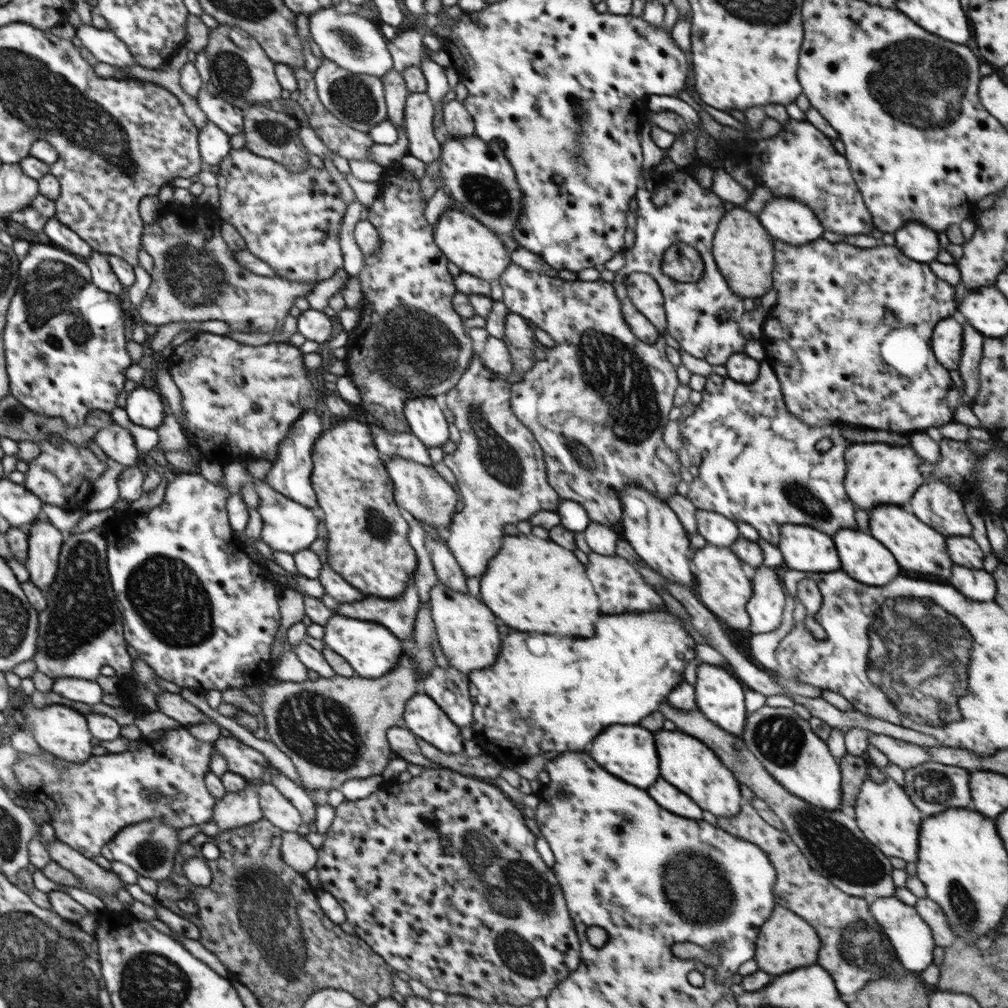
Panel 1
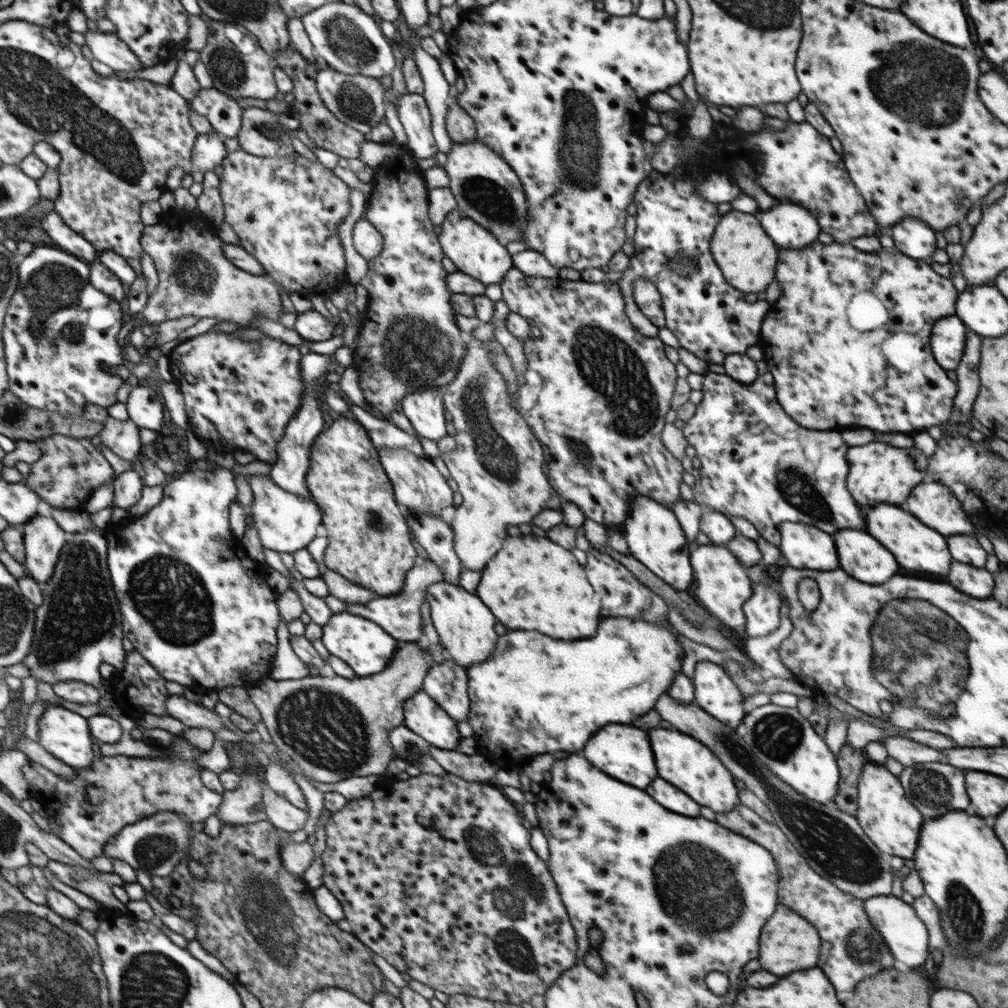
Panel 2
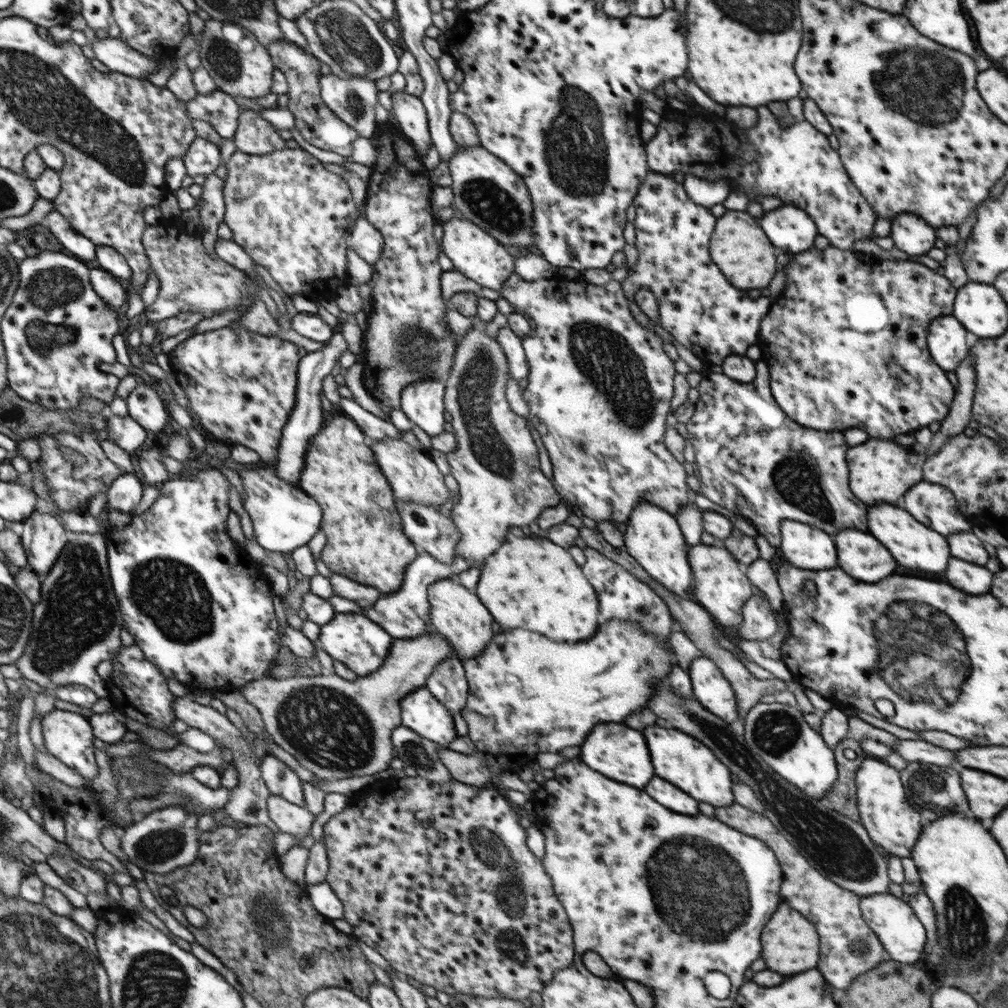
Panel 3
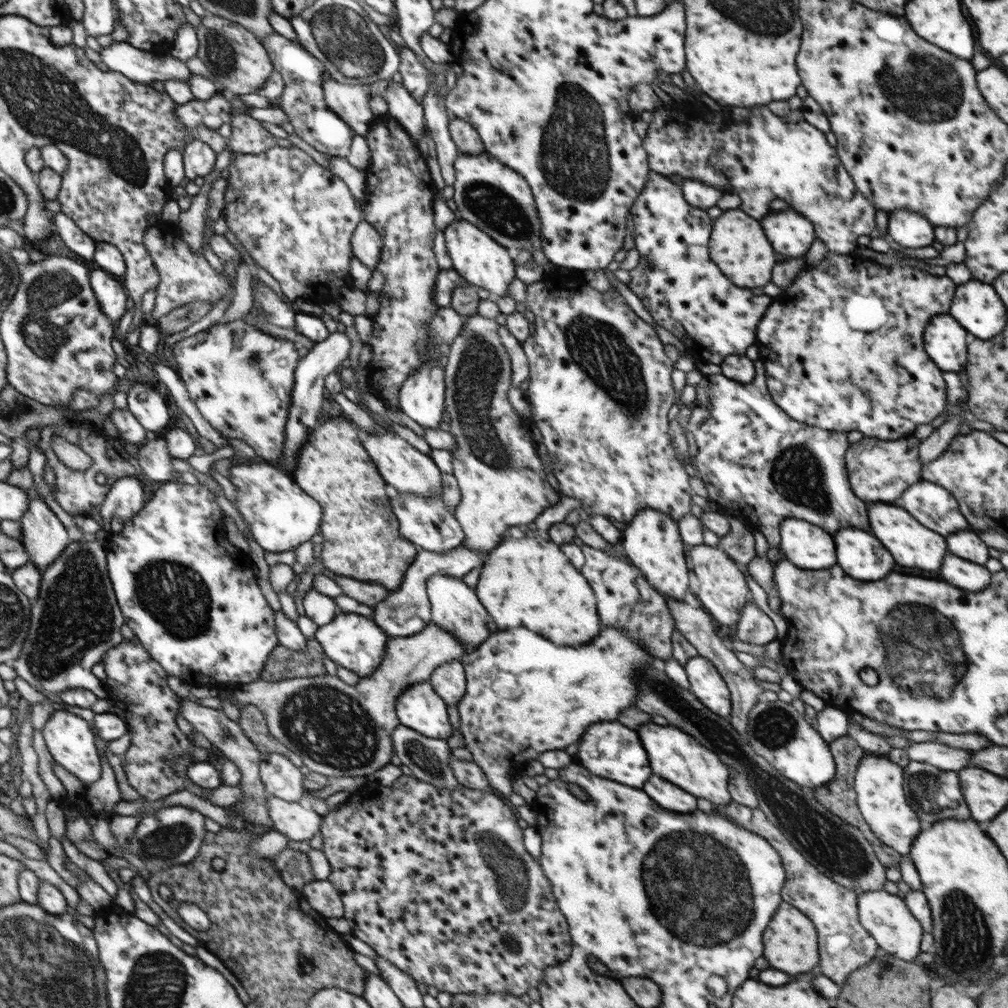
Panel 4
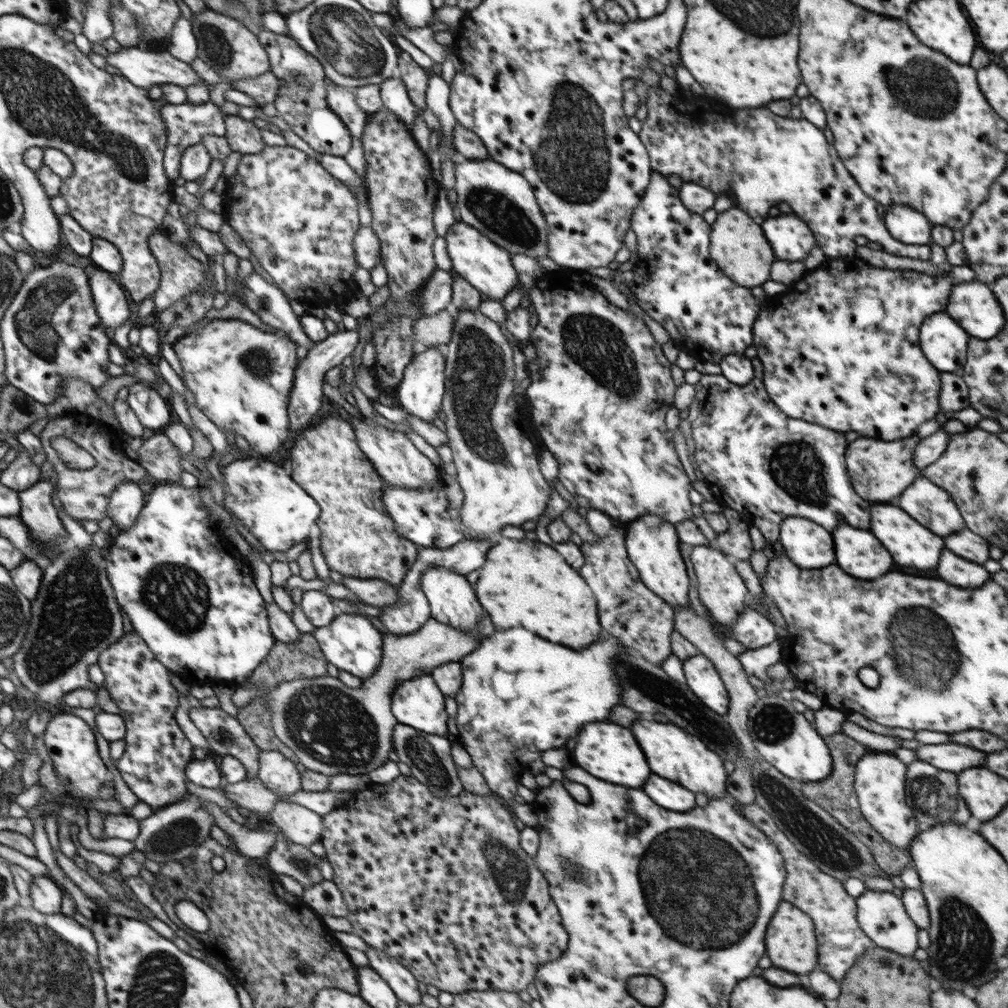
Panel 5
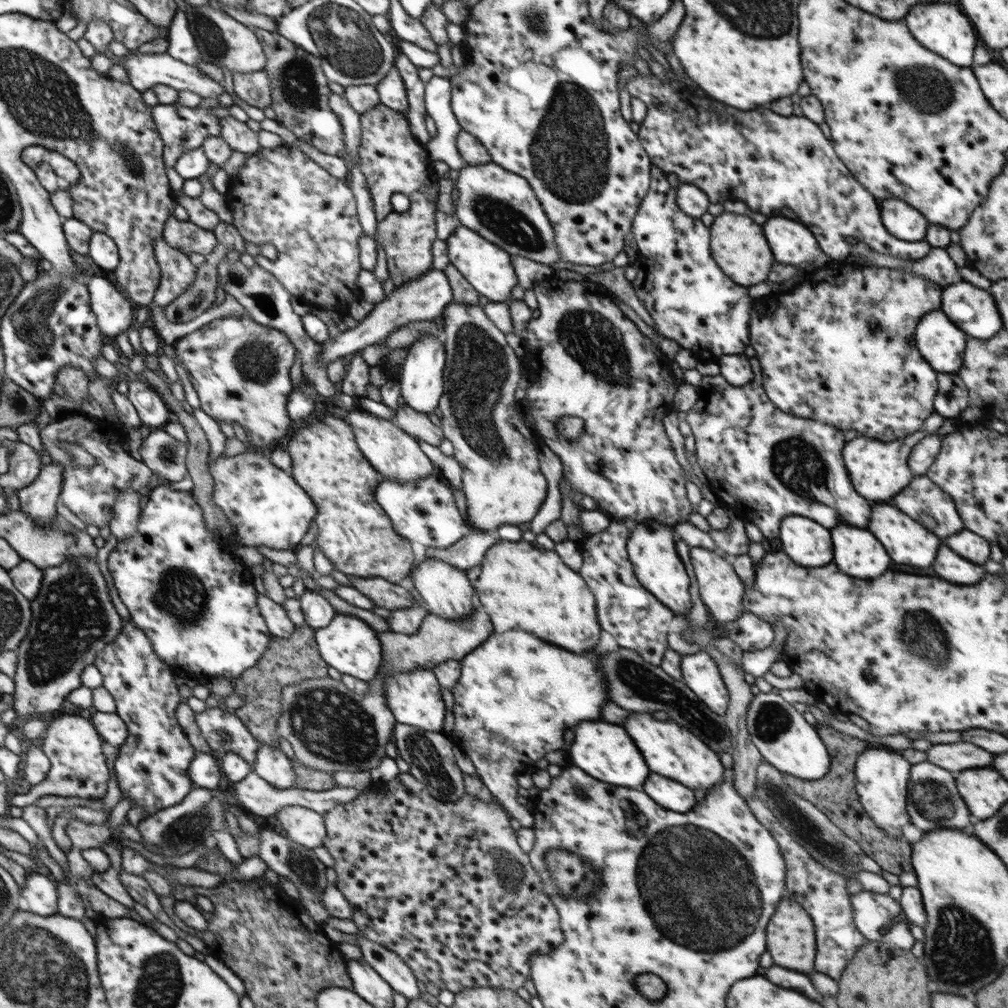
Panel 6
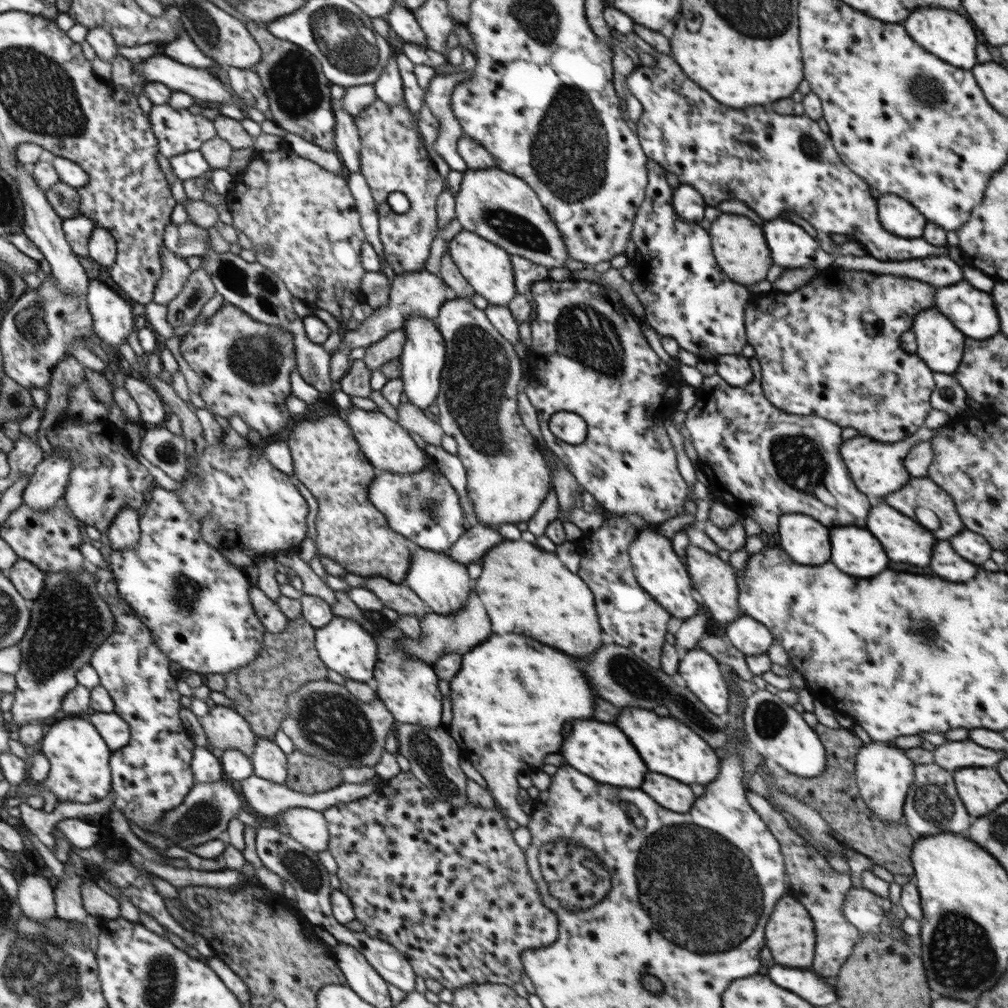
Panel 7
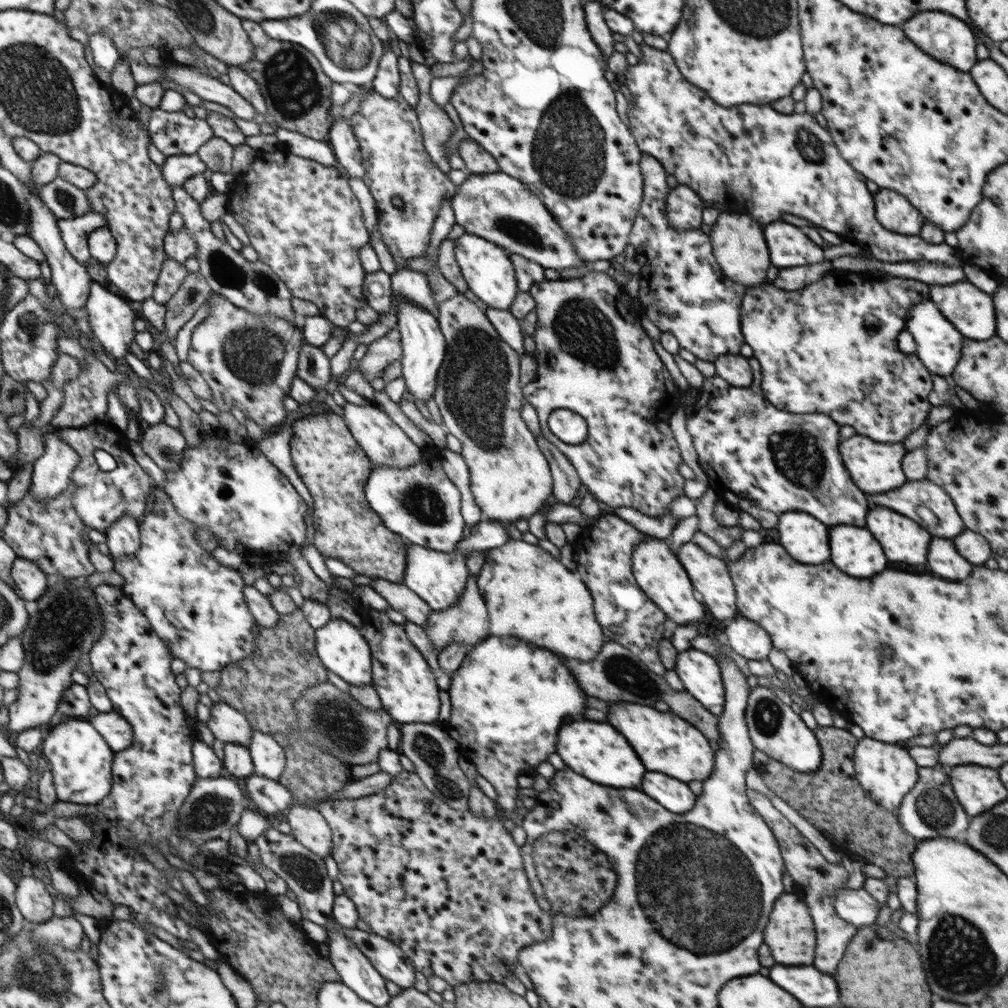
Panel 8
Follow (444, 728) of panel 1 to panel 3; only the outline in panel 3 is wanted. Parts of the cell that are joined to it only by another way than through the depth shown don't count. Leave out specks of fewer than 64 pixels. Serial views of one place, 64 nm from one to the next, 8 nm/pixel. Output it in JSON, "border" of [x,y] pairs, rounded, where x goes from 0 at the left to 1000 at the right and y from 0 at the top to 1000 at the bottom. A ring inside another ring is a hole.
{"border":[[[423,684],[411,685],[398,695],[398,719],[443,741],[454,729],[445,704]]]}

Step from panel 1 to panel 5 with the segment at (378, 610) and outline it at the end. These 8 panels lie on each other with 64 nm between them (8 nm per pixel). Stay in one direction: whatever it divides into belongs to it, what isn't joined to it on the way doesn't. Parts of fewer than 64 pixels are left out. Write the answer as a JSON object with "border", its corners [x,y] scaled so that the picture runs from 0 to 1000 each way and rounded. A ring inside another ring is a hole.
{"border":[[[462,534],[454,540],[442,545],[420,544],[414,549],[414,553],[407,565],[402,569],[401,575],[395,581],[396,596],[393,599],[377,603],[376,614],[384,628],[393,630],[405,630],[417,625],[425,614],[428,613],[428,605],[425,602],[425,595],[421,593],[418,585],[419,570],[430,562],[440,562],[444,565],[449,565],[452,569],[463,570],[469,565],[475,564],[481,557],[482,549],[486,546],[486,538],[483,534],[479,536],[468,536]]]}

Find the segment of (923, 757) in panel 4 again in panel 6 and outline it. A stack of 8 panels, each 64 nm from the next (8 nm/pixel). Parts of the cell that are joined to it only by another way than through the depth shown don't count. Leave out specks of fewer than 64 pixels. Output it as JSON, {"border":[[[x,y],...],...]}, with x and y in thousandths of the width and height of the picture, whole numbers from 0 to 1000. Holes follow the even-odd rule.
{"border":[[[948,736],[940,738],[929,738],[918,744],[920,756],[925,756],[933,762],[938,762],[942,766],[952,766],[966,760],[980,760],[986,752],[986,748],[964,740],[960,736]]]}

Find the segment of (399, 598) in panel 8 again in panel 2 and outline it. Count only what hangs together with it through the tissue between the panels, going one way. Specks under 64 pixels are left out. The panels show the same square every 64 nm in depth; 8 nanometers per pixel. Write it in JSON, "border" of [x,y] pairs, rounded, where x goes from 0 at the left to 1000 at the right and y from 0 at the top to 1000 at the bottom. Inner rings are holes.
{"border":[[[324,564],[318,572],[324,579],[326,589],[333,591],[335,595],[340,595],[343,598],[363,599],[376,592],[376,590],[369,587],[369,585],[359,583],[347,577],[344,573],[341,573],[338,569],[330,565]]]}

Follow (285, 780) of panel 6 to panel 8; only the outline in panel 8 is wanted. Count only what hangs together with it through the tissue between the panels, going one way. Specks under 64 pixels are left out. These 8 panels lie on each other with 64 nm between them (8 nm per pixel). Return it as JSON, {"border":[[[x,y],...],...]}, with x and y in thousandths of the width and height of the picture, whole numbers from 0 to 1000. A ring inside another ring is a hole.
{"border":[[[252,722],[250,738],[246,744],[251,755],[251,767],[276,775],[282,767],[286,754],[283,743],[276,739],[271,729],[262,728]]]}

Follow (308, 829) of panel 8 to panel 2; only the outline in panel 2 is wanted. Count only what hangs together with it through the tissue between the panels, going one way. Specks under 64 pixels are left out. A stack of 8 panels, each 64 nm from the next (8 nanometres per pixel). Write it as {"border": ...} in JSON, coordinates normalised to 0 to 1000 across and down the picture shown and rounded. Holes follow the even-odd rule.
{"border":[[[266,779],[262,780],[260,796],[265,813],[278,825],[291,826],[302,821],[302,817],[306,813],[306,806],[298,804],[284,792],[274,788]]]}

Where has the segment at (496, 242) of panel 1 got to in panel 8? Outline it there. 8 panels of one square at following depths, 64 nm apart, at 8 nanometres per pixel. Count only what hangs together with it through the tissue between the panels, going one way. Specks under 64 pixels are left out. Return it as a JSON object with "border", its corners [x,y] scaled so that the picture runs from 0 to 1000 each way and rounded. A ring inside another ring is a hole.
{"border":[[[466,231],[455,234],[450,242],[451,255],[465,288],[486,306],[505,307],[516,289],[506,252],[489,240]]]}

